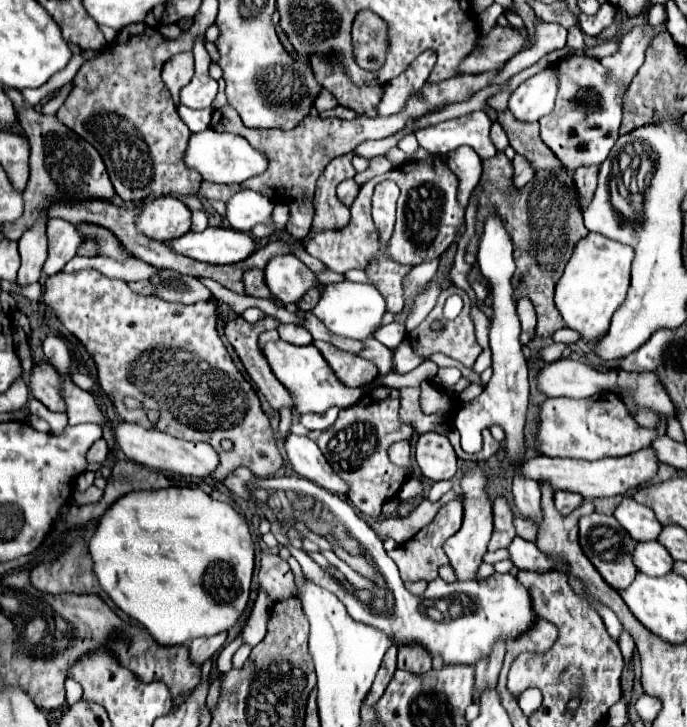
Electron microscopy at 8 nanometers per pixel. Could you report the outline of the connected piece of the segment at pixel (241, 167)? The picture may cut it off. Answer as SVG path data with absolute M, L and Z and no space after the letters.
M212 128L192 134L188 148L184 152L184 162L188 168L196 170L206 182L216 182L216 184L242 184L244 180L258 176L260 172L266 170L268 160L264 154L254 150L248 140L228 134L228 132L216 132Z

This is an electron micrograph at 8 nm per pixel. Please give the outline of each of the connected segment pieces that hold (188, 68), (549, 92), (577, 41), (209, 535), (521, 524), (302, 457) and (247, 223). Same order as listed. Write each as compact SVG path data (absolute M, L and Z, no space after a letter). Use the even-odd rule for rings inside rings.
M182 52L172 56L162 70L162 80L168 86L168 90L174 96L174 102L178 102L178 92L182 86L186 86L194 76L194 57L192 52Z
M544 68L542 72L534 74L514 90L508 108L518 120L534 122L552 112L556 92L558 92L556 68Z
M578 24L568 28L568 46L570 48L584 48L584 36L580 36Z
M162 488L162 490L150 490L150 492L130 492L126 496L122 496L120 500L116 500L100 518L94 536L90 540L90 558L94 562L94 572L100 580L100 586L106 590L106 594L116 602L116 606L126 612L130 618L138 620L148 632L150 636L164 646L180 646L180 644L190 644L194 638L208 638L214 636L218 632L226 632L230 630L238 618L242 616L242 612L246 610L248 598L250 598L250 584L252 584L252 572L254 572L254 540L250 534L250 526L248 520L244 516L240 516L228 502L220 502L220 500L212 500L204 490L200 488ZM210 564L220 564L224 566L228 572L226 580L218 578L218 582L210 582L210 590L204 588L204 574L206 568Z
M522 516L514 518L514 526L516 526L516 534L528 542L536 540L536 524L532 524L532 520L526 520Z
M290 434L286 438L286 456L296 474L308 478L328 492L348 496L348 484L344 484L344 480L334 474L332 466L326 462L314 440Z
M240 190L226 204L226 218L232 228L250 232L256 224L274 224L272 220L274 202L254 190Z

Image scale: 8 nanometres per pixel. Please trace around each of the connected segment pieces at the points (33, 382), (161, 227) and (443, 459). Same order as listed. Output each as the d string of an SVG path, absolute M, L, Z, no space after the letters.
M48 362L34 364L30 376L30 392L52 412L66 412L64 400L60 396L60 376Z
M160 196L144 204L136 216L136 228L150 240L180 238L190 230L190 210L172 196Z
M426 432L416 444L416 462L428 480L450 480L456 474L456 452L448 438L438 432Z

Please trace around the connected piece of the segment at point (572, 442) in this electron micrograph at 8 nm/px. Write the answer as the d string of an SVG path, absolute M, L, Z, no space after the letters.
M602 392L584 400L572 398L548 398L540 406L540 430L538 450L546 456L560 458L584 458L598 460L608 456L628 456L642 448L652 446L656 436L666 434L666 416L660 414L660 422L654 428L644 428L632 420L632 412L624 406L622 398L614 392Z

